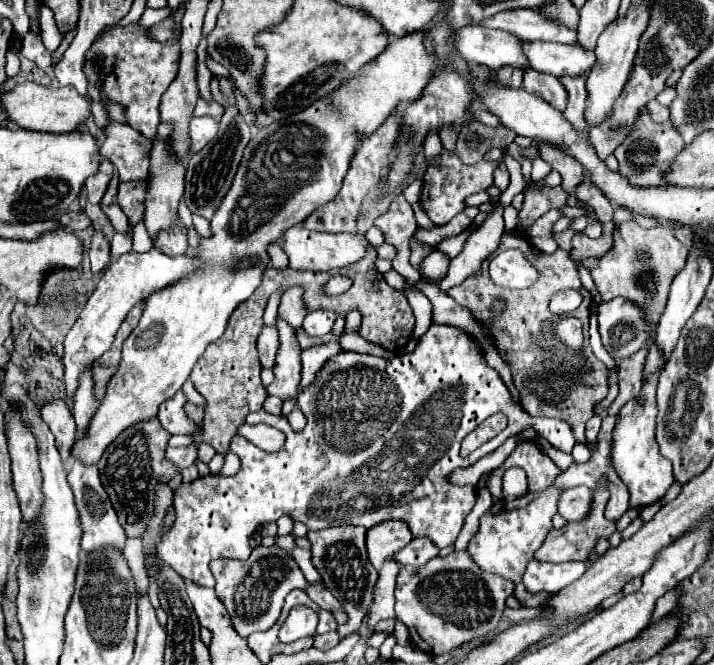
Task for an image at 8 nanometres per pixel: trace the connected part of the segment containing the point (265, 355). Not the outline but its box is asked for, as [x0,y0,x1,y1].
[257,327,277,369]

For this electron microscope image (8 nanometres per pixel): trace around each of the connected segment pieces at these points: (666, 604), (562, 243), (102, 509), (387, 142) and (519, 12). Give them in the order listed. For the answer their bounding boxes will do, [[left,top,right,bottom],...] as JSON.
[[653,587,681,621],[553,229,577,253],[67,461,125,551],[305,111,399,233],[483,9,577,45]]

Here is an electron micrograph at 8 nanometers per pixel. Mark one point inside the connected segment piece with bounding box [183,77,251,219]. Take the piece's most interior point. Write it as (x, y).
(209, 174)

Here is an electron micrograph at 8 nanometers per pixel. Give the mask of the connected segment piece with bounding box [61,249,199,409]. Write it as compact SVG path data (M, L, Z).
M151 249L147 253L129 251L111 263L111 267L99 279L93 295L89 297L85 309L81 311L77 323L73 325L73 329L69 331L69 335L63 341L65 353L63 353L61 361L65 367L65 395L67 395L65 401L67 401L69 409L73 407L73 393L77 391L79 377L85 371L89 371L93 367L93 363L97 361L97 357L101 357L111 347L119 325L123 323L127 313L133 309L133 305L143 301L145 297L149 297L153 291L159 291L159 289L179 281L181 277L193 273L193 269L197 269L197 263L199 261L189 253L181 255L181 257L167 257L167 255L159 253L157 249Z

